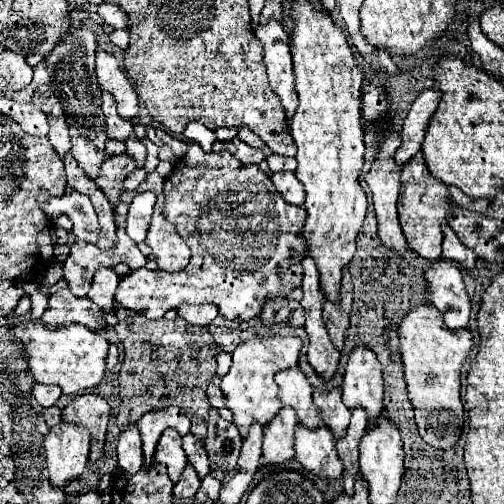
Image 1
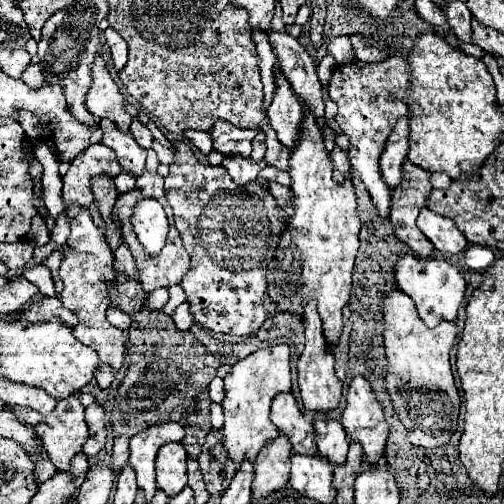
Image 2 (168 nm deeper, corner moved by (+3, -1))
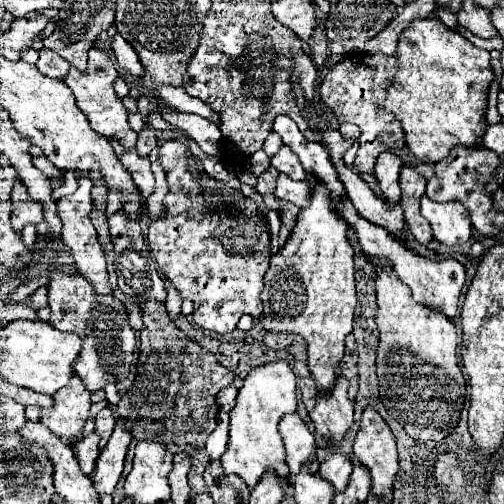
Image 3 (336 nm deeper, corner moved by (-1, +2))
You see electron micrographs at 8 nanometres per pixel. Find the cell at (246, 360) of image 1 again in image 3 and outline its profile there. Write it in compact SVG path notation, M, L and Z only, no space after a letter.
M286 359L258 365L244 377L242 389L238 391L236 405L230 411L230 439L228 449L222 455L224 471L240 475L248 487L254 487L262 473L272 467L280 477L290 475L284 461L284 443L278 433L278 421L282 415L296 411L296 377Z

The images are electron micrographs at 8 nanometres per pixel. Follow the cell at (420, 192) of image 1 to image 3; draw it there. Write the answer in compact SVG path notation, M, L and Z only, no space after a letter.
M402 167L400 187L402 187L400 207L404 209L406 227L412 231L418 243L428 245L432 241L432 229L428 227L426 219L420 215L420 197L426 191L426 179L414 167Z

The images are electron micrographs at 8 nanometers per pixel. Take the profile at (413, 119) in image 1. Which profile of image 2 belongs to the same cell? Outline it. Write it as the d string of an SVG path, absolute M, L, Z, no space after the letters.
M408 118L400 120L390 132L380 156L380 172L384 182L394 190L400 186L400 172L408 152Z

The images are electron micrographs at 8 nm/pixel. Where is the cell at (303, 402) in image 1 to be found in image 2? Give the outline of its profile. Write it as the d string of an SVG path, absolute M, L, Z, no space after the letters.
M290 392L278 394L274 398L270 418L274 426L280 430L280 434L284 434L292 444L292 454L306 454L306 456L316 454L314 426L304 418L304 414L298 408L298 402Z

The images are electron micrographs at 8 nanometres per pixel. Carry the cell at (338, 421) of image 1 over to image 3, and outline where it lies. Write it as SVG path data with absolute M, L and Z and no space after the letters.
M318 447L316 455L320 461L320 475L328 479L336 487L336 491L344 491L352 473L352 461L348 459L348 455L328 447Z

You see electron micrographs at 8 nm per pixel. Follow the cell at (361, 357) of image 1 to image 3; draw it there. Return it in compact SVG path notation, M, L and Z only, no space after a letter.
M366 407L362 411L360 429L354 437L352 451L356 461L370 469L372 493L378 497L388 495L398 471L396 439L388 423L378 415L374 407Z

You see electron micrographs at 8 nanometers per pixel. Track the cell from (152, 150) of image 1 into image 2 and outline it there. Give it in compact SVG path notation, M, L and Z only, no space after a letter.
M132 118L132 122L130 122L130 132L132 132L132 136L136 138L136 142L138 142L142 148L150 148L150 146L152 146L150 130L148 130L138 118Z

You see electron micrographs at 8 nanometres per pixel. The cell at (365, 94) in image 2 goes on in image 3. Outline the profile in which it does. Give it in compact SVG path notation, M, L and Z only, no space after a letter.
M348 53L344 57L346 61L340 61L334 69L326 73L322 79L318 91L322 101L332 109L336 119L340 123L356 123L362 131L358 139L358 153L354 159L356 171L374 171L374 161L380 151L386 149L398 149L404 147L404 131L400 121L396 121L396 115L386 111L384 99L388 93L388 87L392 85L392 77L398 71L398 59L388 55L372 55L372 53Z

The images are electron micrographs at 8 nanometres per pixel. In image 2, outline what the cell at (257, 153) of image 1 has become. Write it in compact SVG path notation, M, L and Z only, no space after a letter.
M224 156L222 166L228 170L230 178L236 184L246 186L248 182L258 178L258 174L266 166L266 162L264 160L262 162L254 162L252 158L244 158L244 156Z

